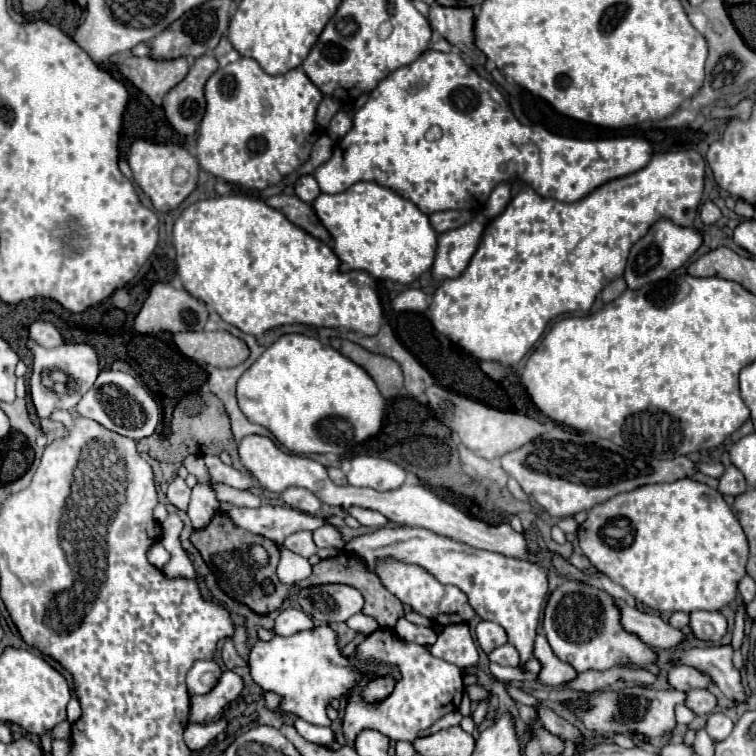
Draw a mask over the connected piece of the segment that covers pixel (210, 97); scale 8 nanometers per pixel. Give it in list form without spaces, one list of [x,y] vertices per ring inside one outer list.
[[[238,58],[236,62],[218,68],[204,86],[206,114],[198,128],[196,158],[200,166],[226,182],[264,190],[278,184],[284,176],[304,164],[310,156],[312,144],[316,142],[320,128],[316,126],[316,108],[322,100],[322,92],[310,82],[302,68],[294,68],[280,76],[266,74],[260,64],[252,58]]]

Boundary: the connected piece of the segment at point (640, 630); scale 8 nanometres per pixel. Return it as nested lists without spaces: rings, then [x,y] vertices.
[[[616,600],[616,604],[622,608],[622,626],[628,632],[636,634],[646,644],[650,644],[654,648],[676,648],[686,640],[682,630],[670,626],[658,614],[640,612],[636,608],[626,606],[620,600]]]

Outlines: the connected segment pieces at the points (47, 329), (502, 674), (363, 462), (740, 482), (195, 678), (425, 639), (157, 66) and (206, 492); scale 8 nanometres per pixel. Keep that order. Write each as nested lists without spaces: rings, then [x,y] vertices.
[[[34,322],[30,326],[30,338],[44,348],[56,348],[62,344],[62,336],[56,330],[56,326],[48,324],[48,322]]]
[[[490,663],[489,669],[491,674],[498,680],[502,682],[511,682],[514,680],[523,681],[537,681],[537,674],[532,674],[528,672],[522,672],[520,668],[514,668],[511,666],[501,666],[496,663]]]
[[[354,456],[348,480],[350,486],[366,486],[374,488],[376,492],[390,492],[406,482],[406,470],[384,458]]]
[[[728,466],[726,472],[720,476],[720,484],[718,484],[720,494],[730,494],[730,496],[740,496],[748,490],[746,480],[742,476],[742,472],[734,466]]]
[[[196,660],[186,674],[188,694],[208,694],[220,680],[222,668],[214,660]]]
[[[404,616],[396,622],[396,634],[408,642],[414,644],[434,644],[436,642],[436,632],[432,628],[424,628],[424,626],[416,626],[412,622],[408,622]]]
[[[128,56],[120,64],[120,72],[160,106],[164,94],[186,76],[188,62],[186,58],[156,60],[152,56]]]
[[[196,484],[192,488],[192,500],[190,500],[190,506],[188,506],[188,518],[192,522],[194,528],[202,528],[210,522],[210,518],[200,518],[200,512],[208,510],[206,506],[214,502],[214,492],[204,486],[204,484]]]

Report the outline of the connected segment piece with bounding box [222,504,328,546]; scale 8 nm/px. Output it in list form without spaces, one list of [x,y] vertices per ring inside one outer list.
[[[222,504],[222,510],[244,530],[266,536],[274,540],[278,546],[286,536],[294,532],[314,532],[316,528],[328,524],[326,518],[306,514],[296,508],[278,506],[278,504],[262,504],[260,508],[236,508],[230,504]]]

